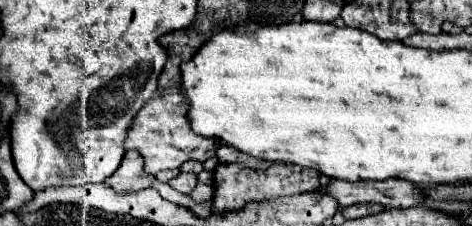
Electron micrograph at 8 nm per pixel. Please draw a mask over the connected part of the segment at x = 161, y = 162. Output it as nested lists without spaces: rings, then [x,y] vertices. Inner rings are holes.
[[[167,87],[160,93],[154,93],[154,97],[150,97],[150,101],[146,101],[144,107],[136,113],[126,133],[124,149],[126,151],[136,149],[142,155],[144,171],[148,175],[156,175],[158,171],[166,171],[166,169],[178,169],[188,159],[196,159],[204,163],[208,157],[216,155],[216,149],[220,143],[192,133],[186,121],[186,109],[188,109],[186,97],[180,95],[179,88]]]

